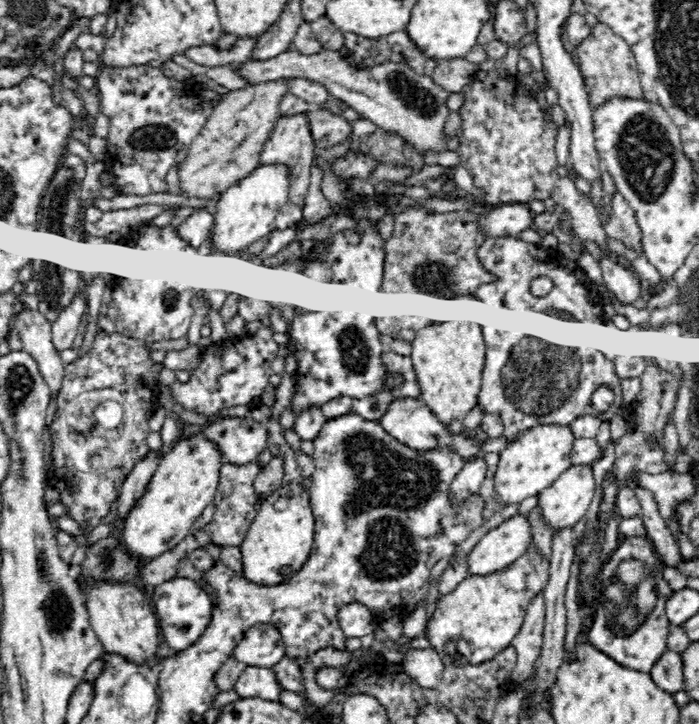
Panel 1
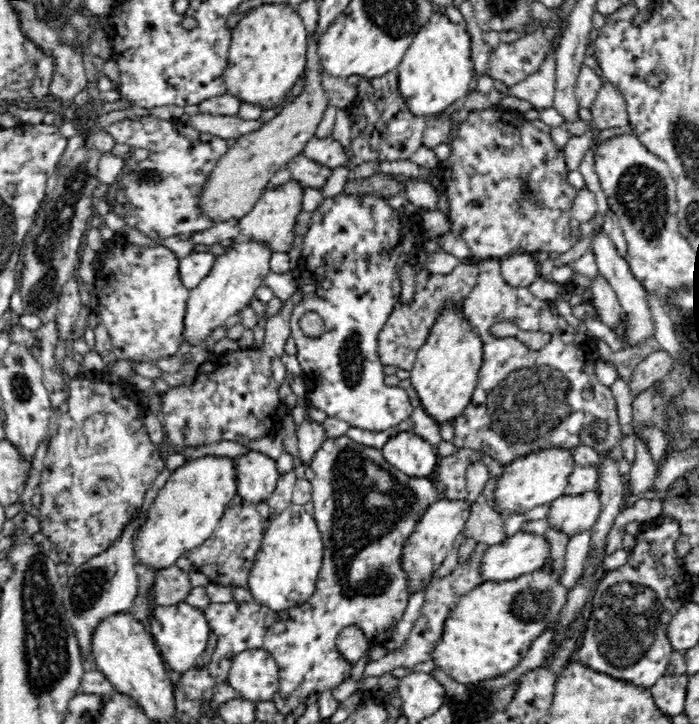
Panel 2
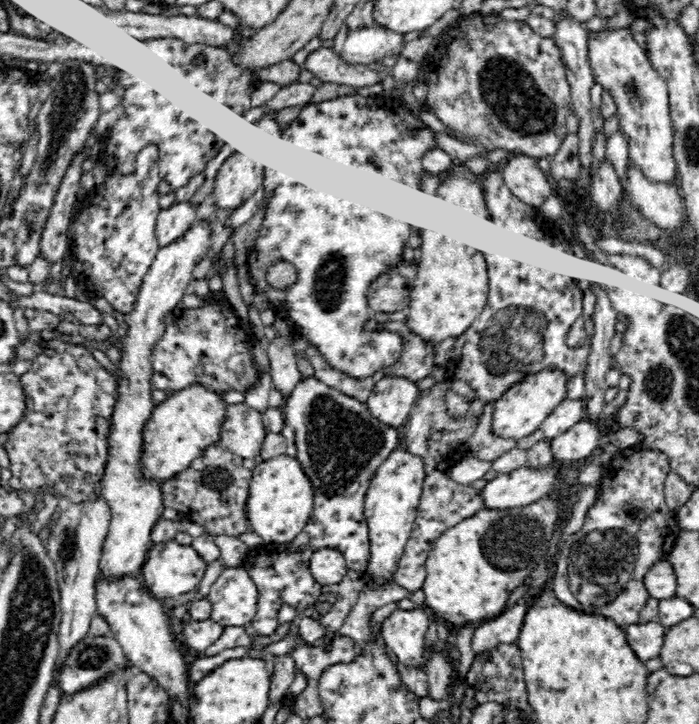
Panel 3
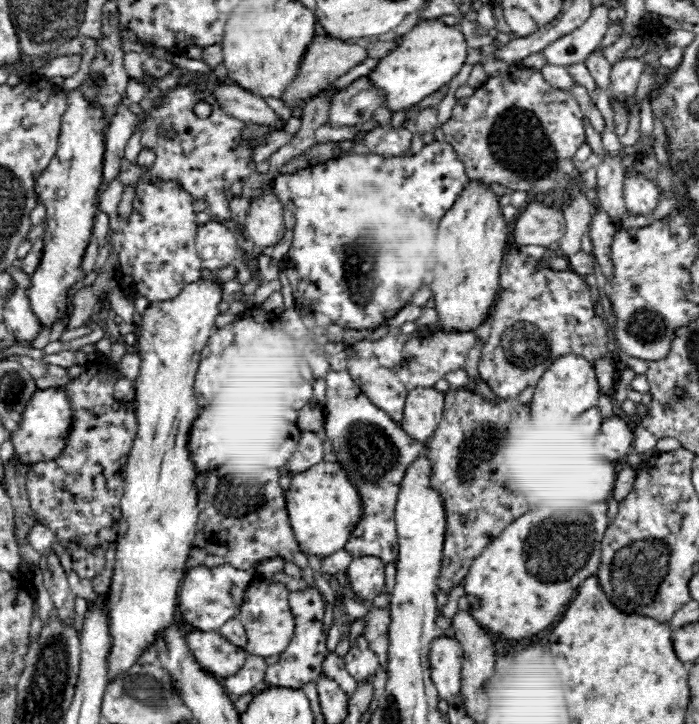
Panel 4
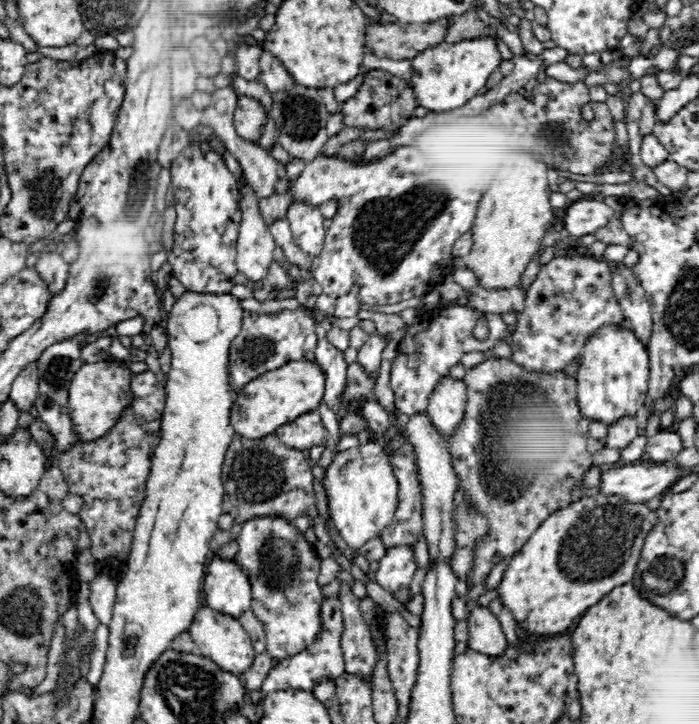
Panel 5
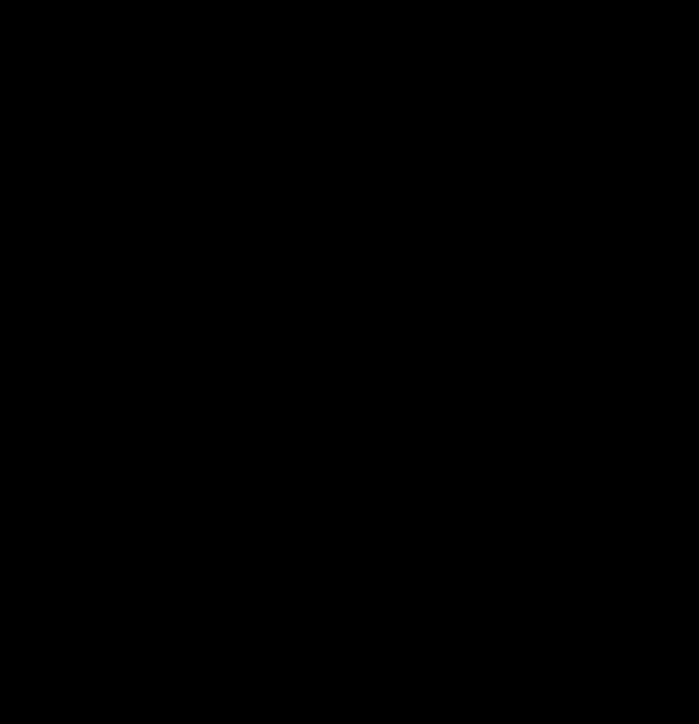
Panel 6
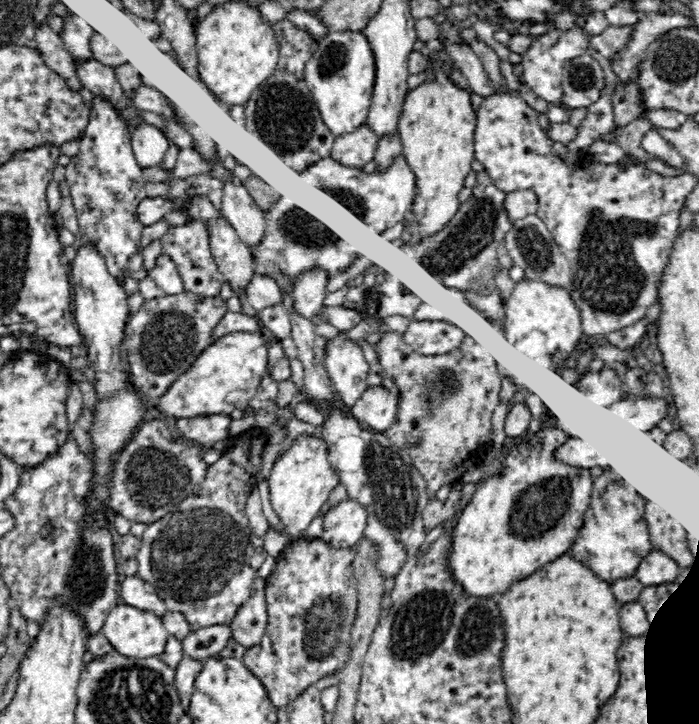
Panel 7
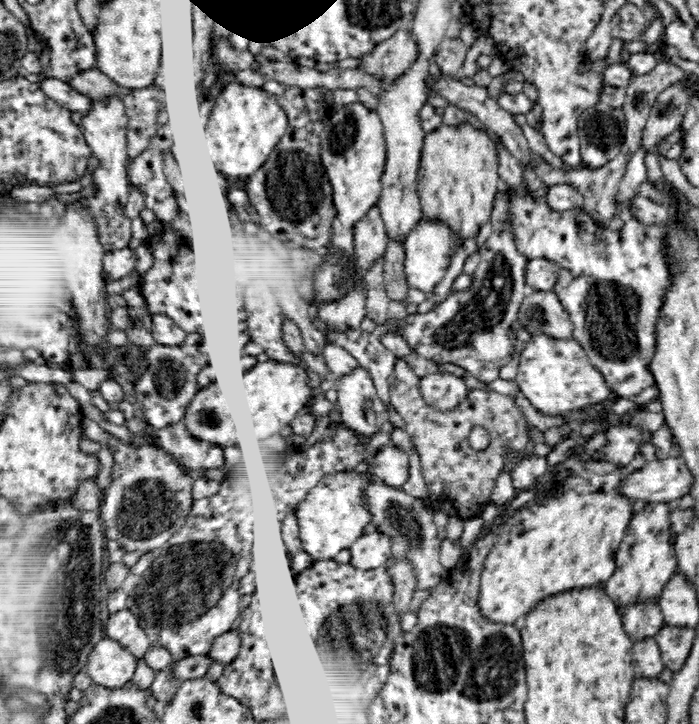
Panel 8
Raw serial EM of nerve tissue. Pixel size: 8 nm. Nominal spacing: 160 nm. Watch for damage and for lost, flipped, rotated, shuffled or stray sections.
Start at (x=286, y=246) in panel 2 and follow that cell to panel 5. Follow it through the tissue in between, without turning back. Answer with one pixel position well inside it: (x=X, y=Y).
(x=306, y=225)

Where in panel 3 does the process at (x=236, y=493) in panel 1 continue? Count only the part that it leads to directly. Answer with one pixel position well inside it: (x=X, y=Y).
(x=214, y=494)

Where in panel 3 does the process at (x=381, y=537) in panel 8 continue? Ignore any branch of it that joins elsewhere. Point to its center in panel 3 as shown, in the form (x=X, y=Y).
(x=328, y=567)

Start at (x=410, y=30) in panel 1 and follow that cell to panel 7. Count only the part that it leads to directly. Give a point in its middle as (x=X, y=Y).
(x=340, y=77)

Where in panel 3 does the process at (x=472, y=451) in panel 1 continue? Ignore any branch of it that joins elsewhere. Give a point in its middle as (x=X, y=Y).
(x=392, y=399)

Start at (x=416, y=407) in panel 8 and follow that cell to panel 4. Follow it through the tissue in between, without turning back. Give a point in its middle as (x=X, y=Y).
(x=480, y=446)

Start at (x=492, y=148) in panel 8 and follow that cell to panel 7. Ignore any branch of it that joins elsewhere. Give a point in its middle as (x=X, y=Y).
(x=437, y=131)

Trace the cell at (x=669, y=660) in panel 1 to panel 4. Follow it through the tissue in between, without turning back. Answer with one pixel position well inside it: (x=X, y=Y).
(x=691, y=641)

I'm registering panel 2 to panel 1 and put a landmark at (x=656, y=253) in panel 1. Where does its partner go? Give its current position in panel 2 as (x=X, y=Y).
(x=651, y=306)

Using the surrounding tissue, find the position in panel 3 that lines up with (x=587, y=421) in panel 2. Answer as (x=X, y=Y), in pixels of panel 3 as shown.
(x=574, y=365)

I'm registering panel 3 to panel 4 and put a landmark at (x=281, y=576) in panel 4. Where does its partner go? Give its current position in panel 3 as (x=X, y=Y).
(x=251, y=552)

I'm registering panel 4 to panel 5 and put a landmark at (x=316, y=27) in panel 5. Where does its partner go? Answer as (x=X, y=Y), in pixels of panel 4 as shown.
(x=266, y=48)

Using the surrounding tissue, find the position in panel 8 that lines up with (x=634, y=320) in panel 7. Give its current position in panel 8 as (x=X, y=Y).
(x=644, y=393)

